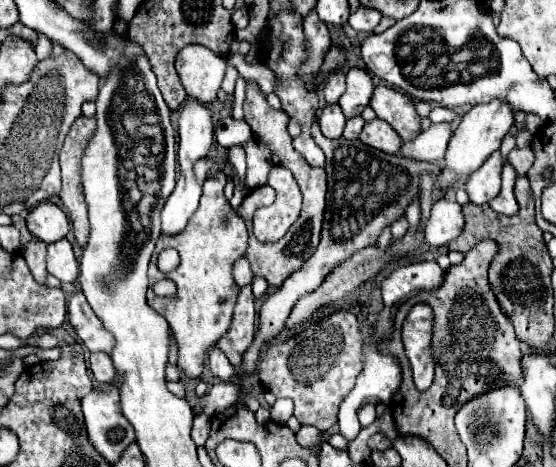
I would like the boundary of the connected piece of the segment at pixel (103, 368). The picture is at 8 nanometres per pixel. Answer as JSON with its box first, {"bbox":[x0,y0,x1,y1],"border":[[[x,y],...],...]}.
{"bbox":[90,352,116,384],"border":[[[104,352],[90,354],[90,370],[92,370],[92,376],[94,376],[100,384],[110,384],[112,378],[116,376],[116,370],[114,370],[114,366],[112,366],[110,356],[104,354]]]}

